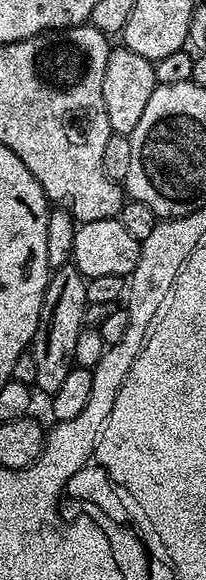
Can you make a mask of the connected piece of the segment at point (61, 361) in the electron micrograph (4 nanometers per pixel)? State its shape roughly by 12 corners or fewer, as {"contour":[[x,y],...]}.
{"contour":[[73,262],[50,273],[33,387],[60,388],[86,324],[86,281]]}

